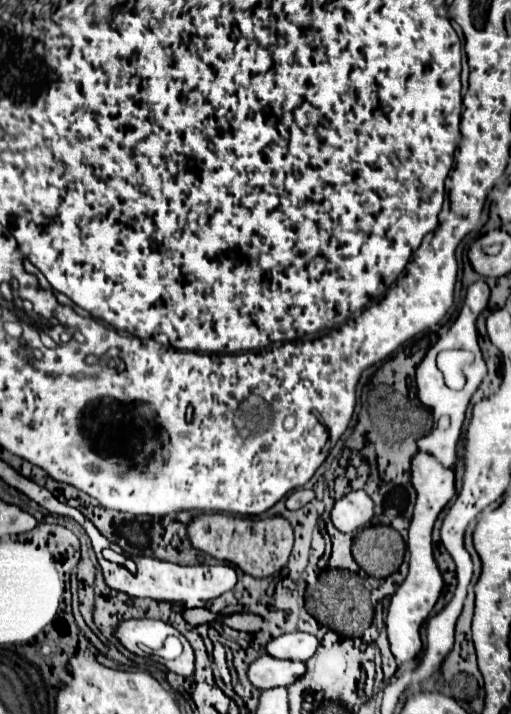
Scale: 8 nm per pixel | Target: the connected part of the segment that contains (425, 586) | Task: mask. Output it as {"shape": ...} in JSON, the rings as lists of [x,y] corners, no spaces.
{"shape":[[[418,452],[412,460],[412,484],[416,488],[418,500],[414,506],[414,518],[412,518],[410,534],[408,534],[410,572],[406,576],[406,580],[402,582],[402,586],[392,596],[390,606],[388,606],[388,616],[386,616],[388,640],[390,640],[390,648],[392,648],[392,654],[398,664],[412,662],[420,654],[420,650],[422,650],[420,626],[428,618],[428,614],[434,608],[434,604],[442,592],[442,586],[444,586],[444,580],[442,580],[440,568],[436,564],[434,550],[432,550],[432,528],[434,528],[438,514],[444,510],[444,506],[456,494],[456,476],[454,476],[454,470],[444,468],[432,456]]]}

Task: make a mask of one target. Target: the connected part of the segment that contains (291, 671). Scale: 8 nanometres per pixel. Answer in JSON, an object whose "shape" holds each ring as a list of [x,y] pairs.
{"shape":[[[264,654],[250,664],[248,678],[256,688],[266,690],[276,686],[290,686],[298,678],[302,678],[304,672],[306,672],[304,662],[290,662]]]}

